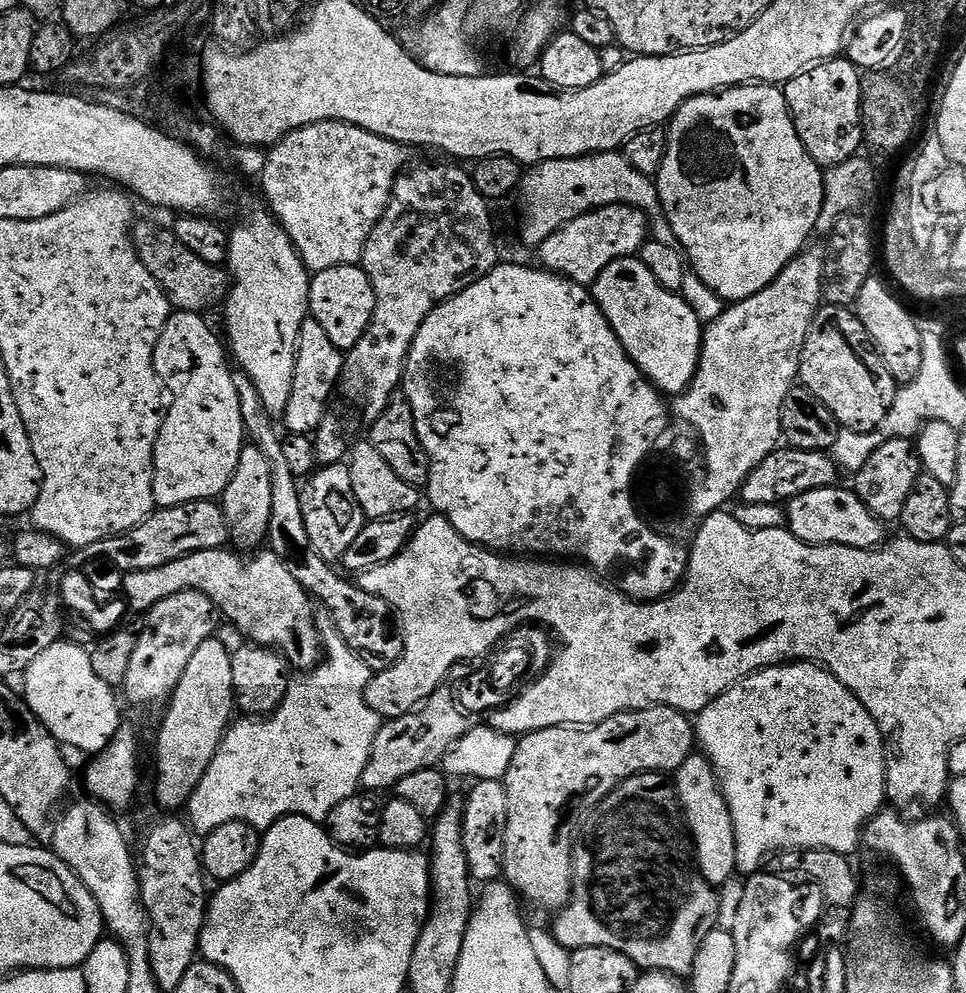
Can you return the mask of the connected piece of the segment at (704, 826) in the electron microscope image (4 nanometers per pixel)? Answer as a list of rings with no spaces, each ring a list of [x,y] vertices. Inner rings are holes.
[[[693,754],[678,766],[674,774],[676,797],[684,810],[684,823],[694,845],[694,859],[700,872],[713,886],[721,886],[737,875],[736,843],[734,842],[734,822],[724,801],[720,783],[712,764],[702,754]]]

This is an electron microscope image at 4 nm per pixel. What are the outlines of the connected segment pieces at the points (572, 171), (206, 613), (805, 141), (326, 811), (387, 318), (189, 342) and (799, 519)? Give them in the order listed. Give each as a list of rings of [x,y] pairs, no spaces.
[[[619,151],[595,152],[593,156],[579,156],[563,161],[562,166],[536,166],[523,177],[524,221],[520,224],[520,236],[532,250],[539,249],[550,234],[557,232],[563,224],[591,212],[594,208],[605,208],[611,204],[625,204],[643,212],[650,221],[651,239],[667,244],[676,244],[676,235],[670,222],[664,217],[656,181],[651,176],[638,174],[634,166]]]
[[[179,592],[174,598],[162,598],[146,614],[148,620],[144,629],[139,629],[134,655],[130,658],[130,670],[122,685],[123,699],[136,708],[148,708],[151,704],[163,705],[172,695],[182,678],[182,670],[190,666],[190,657],[202,642],[213,639],[218,621],[215,606],[206,598],[206,594],[197,592]]]
[[[837,58],[835,60],[826,60],[822,64],[816,64],[810,70],[798,74],[789,84],[783,85],[782,91],[788,109],[792,115],[794,126],[798,130],[798,138],[802,138],[802,146],[814,158],[814,162],[823,166],[825,169],[832,168],[836,164],[841,164],[847,160],[853,159],[860,146],[865,143],[863,134],[863,122],[860,121],[860,98],[862,81],[861,69],[855,68],[846,58]]]
[[[326,610],[317,611],[315,617],[324,659],[319,667],[297,675],[289,683],[286,698],[282,698],[271,716],[237,719],[224,733],[214,762],[210,762],[202,782],[198,782],[198,790],[194,790],[186,805],[186,820],[193,833],[206,837],[218,826],[226,826],[226,822],[246,822],[266,830],[283,816],[305,816],[324,822],[338,802],[346,802],[346,798],[361,791],[362,770],[370,762],[370,750],[382,723],[382,717],[364,697],[364,689],[374,673],[346,646]]]
[[[456,162],[444,163],[448,164],[414,165],[415,163],[413,163],[411,166],[405,167],[404,171],[396,177],[392,187],[392,194],[388,197],[382,218],[377,224],[372,225],[372,233],[366,236],[362,267],[374,286],[374,318],[370,318],[370,326],[366,330],[366,334],[362,334],[359,342],[346,353],[344,358],[344,375],[342,377],[342,386],[348,390],[348,400],[356,407],[356,412],[360,415],[360,420],[364,423],[364,426],[371,426],[380,417],[382,410],[392,401],[392,397],[401,391],[408,351],[410,346],[414,344],[414,338],[418,336],[418,330],[422,328],[422,322],[426,322],[428,315],[439,304],[445,304],[451,296],[456,296],[462,290],[474,286],[474,282],[486,278],[486,274],[490,274],[490,270],[496,267],[498,263],[498,257],[496,257],[496,236],[492,233],[492,212],[488,209],[491,208],[489,201],[485,200],[482,194],[478,194],[478,190],[472,181],[471,171],[467,167],[461,166]]]
[[[173,311],[154,350],[156,372],[170,393],[170,407],[152,459],[157,509],[223,497],[246,446],[233,369],[228,368],[230,360],[225,345],[222,340],[220,345],[219,338],[204,320],[207,319],[198,312]]]
[[[851,487],[810,490],[786,504],[786,527],[803,544],[841,544],[851,548],[879,548],[885,543],[885,521],[880,520],[856,496]]]

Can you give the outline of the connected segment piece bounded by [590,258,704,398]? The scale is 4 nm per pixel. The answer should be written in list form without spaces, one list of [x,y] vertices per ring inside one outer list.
[[[638,258],[610,262],[590,291],[628,357],[660,393],[675,398],[691,386],[700,361],[704,328],[702,317],[690,310],[680,295],[658,286],[654,274]]]

